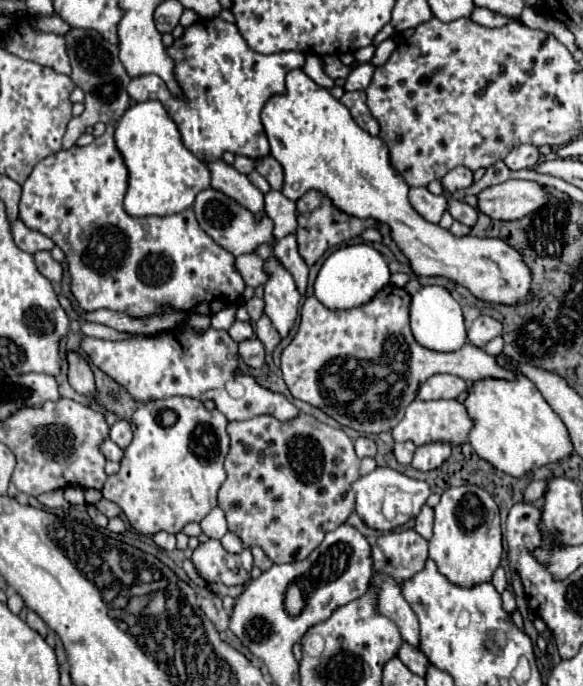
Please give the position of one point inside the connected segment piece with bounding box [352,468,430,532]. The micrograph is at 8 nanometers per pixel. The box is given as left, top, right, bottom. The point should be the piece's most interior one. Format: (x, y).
(369, 489)

